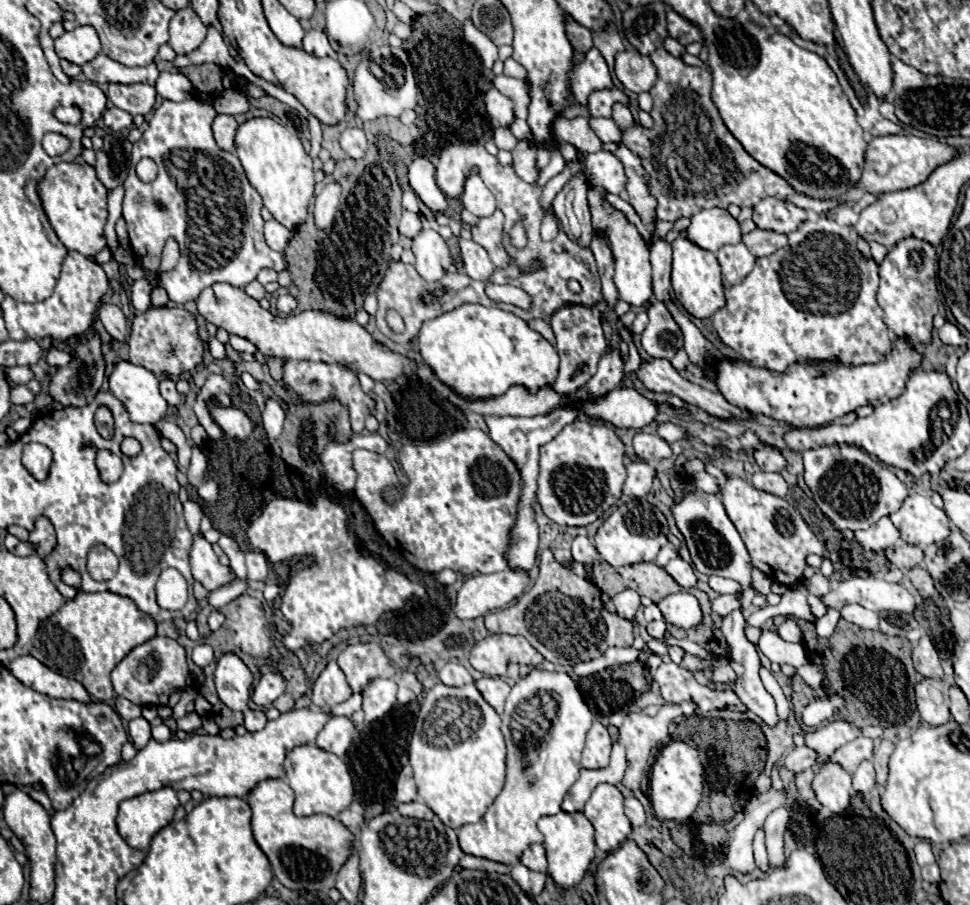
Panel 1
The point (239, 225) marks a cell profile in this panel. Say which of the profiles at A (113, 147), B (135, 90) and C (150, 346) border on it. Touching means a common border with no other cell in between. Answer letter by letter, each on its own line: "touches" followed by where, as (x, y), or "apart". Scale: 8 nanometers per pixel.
A: touches (128, 164)
B: touches (152, 111)
C: touches (176, 304)

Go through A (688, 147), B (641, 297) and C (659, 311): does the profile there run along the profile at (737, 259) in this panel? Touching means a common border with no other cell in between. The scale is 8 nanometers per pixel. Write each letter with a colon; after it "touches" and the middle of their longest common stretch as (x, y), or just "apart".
A: apart
B: apart
C: apart

